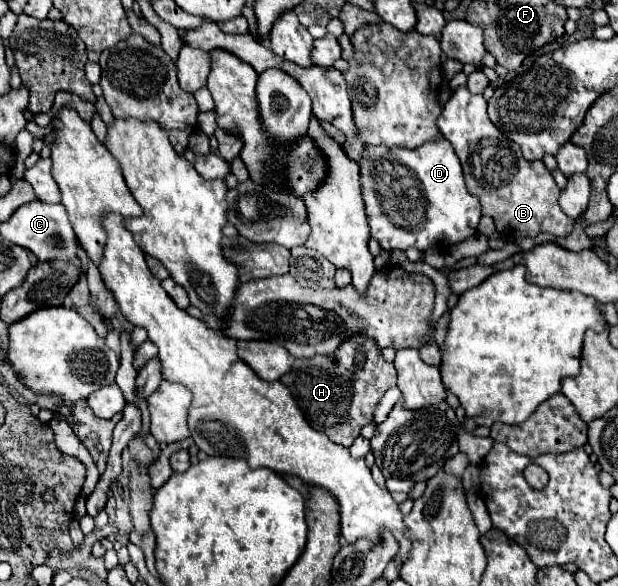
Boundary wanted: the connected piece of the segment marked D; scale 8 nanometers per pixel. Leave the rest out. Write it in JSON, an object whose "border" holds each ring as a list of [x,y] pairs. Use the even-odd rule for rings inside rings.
{"border":[[[447,139],[429,141],[417,149],[365,147],[361,189],[371,237],[387,251],[409,247],[425,251],[435,245],[461,243],[477,233],[481,219],[479,199],[467,191],[459,157]]]}

